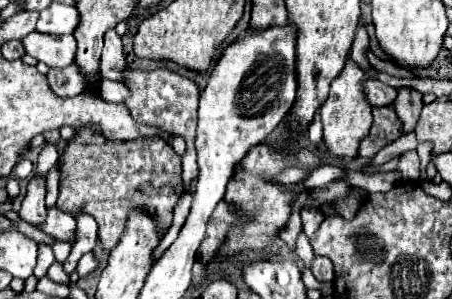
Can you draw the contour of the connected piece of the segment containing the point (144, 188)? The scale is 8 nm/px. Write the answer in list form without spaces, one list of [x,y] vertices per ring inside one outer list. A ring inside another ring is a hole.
[[[83,126],[75,130],[75,136],[67,142],[65,152],[59,156],[59,200],[57,208],[69,212],[77,218],[79,212],[91,214],[99,224],[99,242],[105,252],[111,252],[123,236],[125,222],[131,210],[143,210],[153,216],[157,224],[157,234],[163,238],[173,224],[173,208],[177,200],[185,194],[181,178],[181,158],[175,150],[157,138],[137,138],[137,140],[107,140],[101,128]]]

